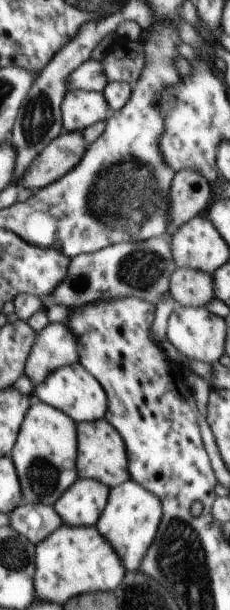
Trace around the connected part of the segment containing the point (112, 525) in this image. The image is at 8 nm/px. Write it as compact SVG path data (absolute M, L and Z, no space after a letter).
M131 479L121 485L109 488L107 505L101 513L96 529L111 543L123 563L126 572L137 572L141 559L149 550L149 545L156 539L162 519L162 504L160 500Z

